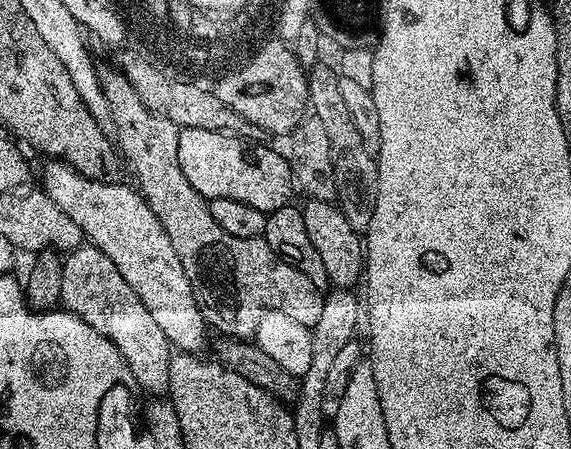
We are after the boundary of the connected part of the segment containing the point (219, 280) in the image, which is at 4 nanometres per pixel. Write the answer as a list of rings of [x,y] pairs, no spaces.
[[[99,63],[98,77],[100,78],[100,90],[104,90],[104,98],[108,98],[108,106],[112,114],[112,128],[113,131],[118,131],[116,135],[117,147],[121,150],[130,162],[131,168],[134,170],[135,176],[138,178],[136,187],[142,193],[143,198],[148,202],[148,206],[152,210],[152,214],[156,214],[156,218],[164,226],[164,234],[168,234],[168,239],[172,242],[172,247],[176,250],[176,254],[180,258],[180,266],[184,266],[184,274],[188,274],[188,282],[192,286],[192,294],[196,298],[199,308],[202,309],[207,325],[211,329],[215,328],[215,333],[223,336],[234,336],[237,340],[249,340],[256,334],[256,328],[260,326],[260,318],[264,318],[264,314],[270,310],[280,310],[280,314],[288,314],[288,318],[293,318],[296,322],[300,322],[305,328],[311,330],[316,326],[316,322],[320,319],[320,310],[324,310],[324,292],[323,289],[317,288],[312,282],[312,278],[308,278],[308,274],[304,274],[297,268],[296,265],[291,264],[290,261],[282,259],[277,256],[275,252],[270,249],[268,242],[264,238],[236,238],[236,234],[228,234],[228,230],[220,230],[220,226],[212,218],[210,213],[210,205],[205,196],[202,196],[192,186],[192,182],[188,182],[188,178],[184,178],[184,170],[180,170],[180,162],[178,161],[178,133],[180,128],[169,120],[166,116],[158,112],[153,112],[141,101],[139,94],[133,89],[132,85],[125,74],[117,67],[109,68],[108,65]]]

